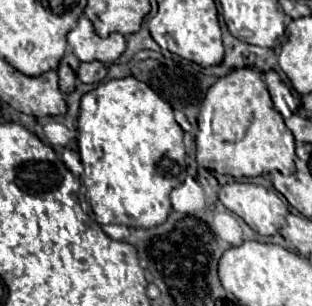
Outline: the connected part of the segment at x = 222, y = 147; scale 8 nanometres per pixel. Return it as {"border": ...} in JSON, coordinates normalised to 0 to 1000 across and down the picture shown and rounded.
{"border":[[[808,219],[756,225],[667,291],[635,376],[628,480],[635,539],[756,585],[827,578],[878,552],[910,572],[949,559],[942,448],[878,356],[853,278],[840,284],[840,239]]]}

